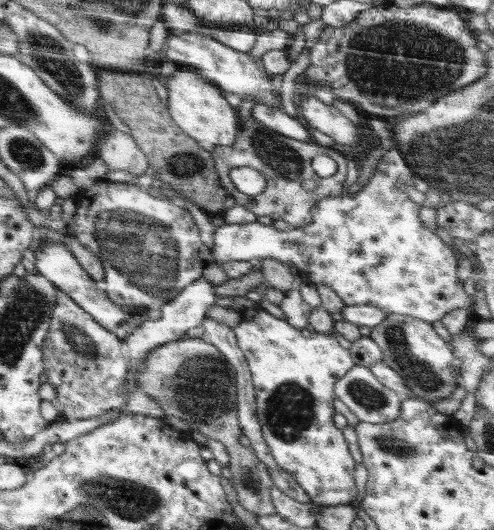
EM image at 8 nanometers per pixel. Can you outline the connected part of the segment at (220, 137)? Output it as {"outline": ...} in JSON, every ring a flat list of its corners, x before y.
{"outline":[[171,69,167,74,166,89,168,113,189,137,197,141,211,141,219,146,228,146,235,141,240,125,237,109,231,107,223,91,200,72]]}

